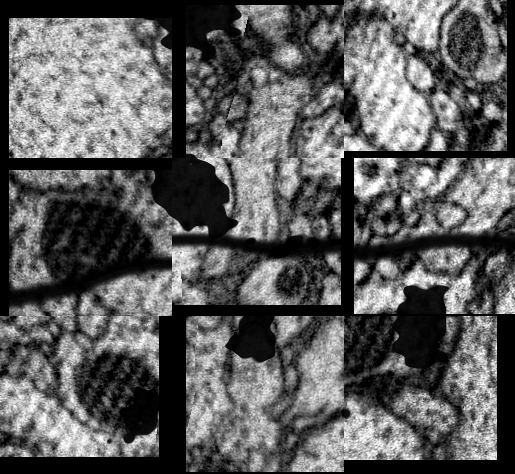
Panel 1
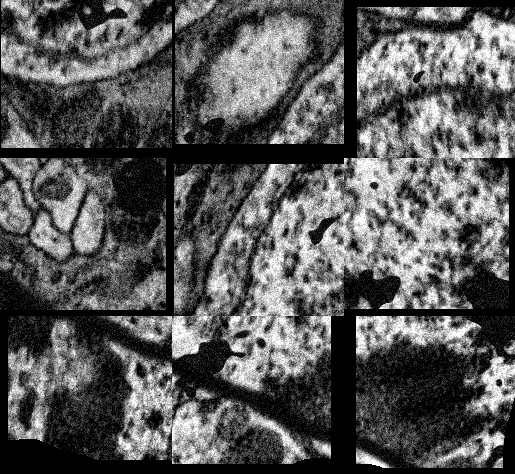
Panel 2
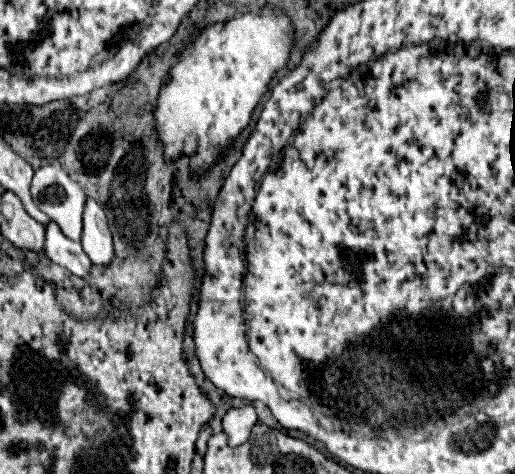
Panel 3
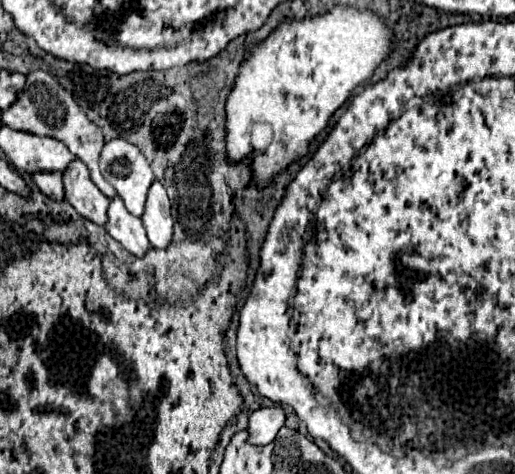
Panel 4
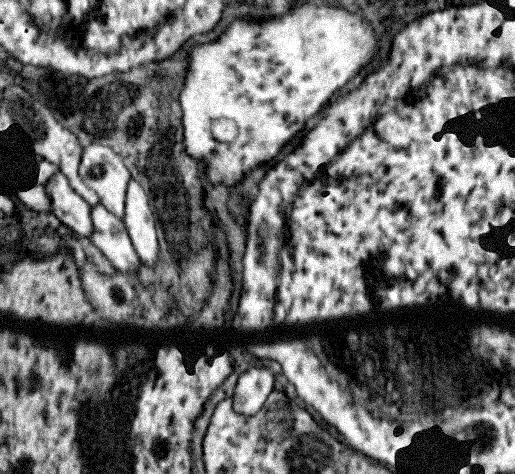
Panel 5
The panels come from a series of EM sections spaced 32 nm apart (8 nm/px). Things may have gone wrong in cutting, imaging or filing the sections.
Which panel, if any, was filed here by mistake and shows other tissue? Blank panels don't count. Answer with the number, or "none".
1

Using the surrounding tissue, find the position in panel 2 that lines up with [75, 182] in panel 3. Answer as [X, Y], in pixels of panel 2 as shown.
[83, 177]

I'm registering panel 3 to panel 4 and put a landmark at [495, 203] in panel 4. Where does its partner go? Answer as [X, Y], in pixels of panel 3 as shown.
[431, 171]

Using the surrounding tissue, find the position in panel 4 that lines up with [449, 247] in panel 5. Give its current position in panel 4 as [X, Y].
[478, 246]

